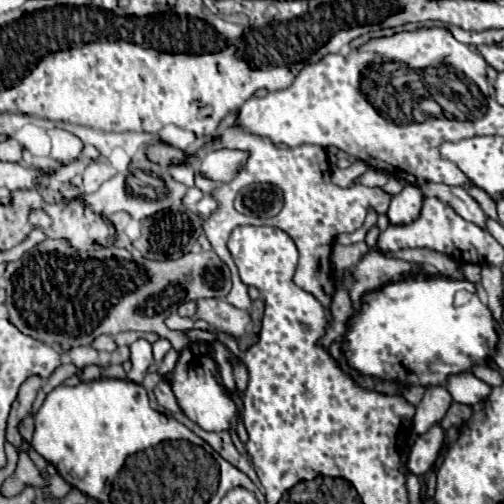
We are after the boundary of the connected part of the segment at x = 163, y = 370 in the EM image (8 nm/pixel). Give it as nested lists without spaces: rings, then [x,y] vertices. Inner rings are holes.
[[[171,349],[166,354],[160,365],[160,368],[158,370],[160,376],[164,377],[168,375],[168,373],[171,373],[174,370],[177,360],[178,360],[178,353],[174,349]]]

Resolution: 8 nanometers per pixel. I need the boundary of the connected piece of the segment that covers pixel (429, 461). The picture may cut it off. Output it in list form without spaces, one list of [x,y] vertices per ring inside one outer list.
[[[434,423],[428,429],[428,433],[416,437],[416,441],[410,449],[410,455],[408,455],[408,469],[414,475],[424,475],[426,471],[430,471],[442,445],[444,445],[444,431],[438,423]]]

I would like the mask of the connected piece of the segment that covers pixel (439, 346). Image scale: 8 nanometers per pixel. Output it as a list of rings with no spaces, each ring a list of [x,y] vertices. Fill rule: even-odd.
[[[418,275],[418,277],[402,279],[398,283],[388,283],[382,291],[364,297],[362,313],[356,313],[350,319],[350,327],[352,329],[346,333],[346,345],[344,345],[348,363],[364,375],[394,379],[404,385],[426,385],[426,387],[444,385],[448,375],[470,371],[472,363],[482,363],[484,359],[492,357],[498,343],[498,333],[494,331],[492,313],[476,297],[476,285],[466,279],[450,279],[450,277],[426,279]],[[458,291],[468,291],[474,297],[462,303],[460,307],[456,307],[454,299]]]

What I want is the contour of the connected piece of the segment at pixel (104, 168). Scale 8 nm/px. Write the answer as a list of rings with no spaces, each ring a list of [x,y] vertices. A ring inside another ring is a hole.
[[[92,163],[82,173],[82,187],[86,193],[94,193],[106,179],[110,179],[116,171],[108,163]]]

